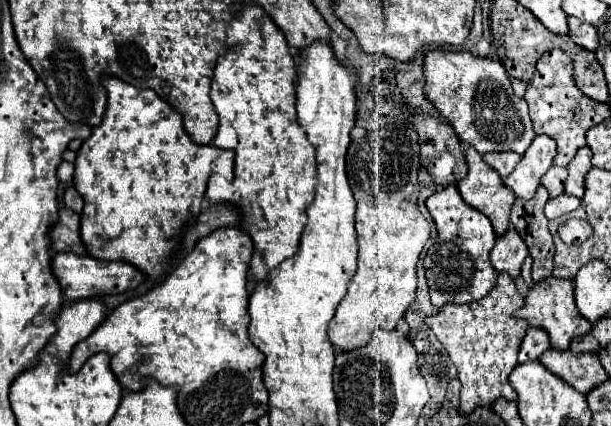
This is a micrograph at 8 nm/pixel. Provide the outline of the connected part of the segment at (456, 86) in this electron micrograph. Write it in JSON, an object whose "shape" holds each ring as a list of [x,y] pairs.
{"shape":[[[429,51],[425,55],[425,95],[449,121],[457,137],[475,147],[481,155],[493,151],[513,151],[523,155],[535,139],[529,107],[513,93],[501,61],[475,57],[463,51]]]}

